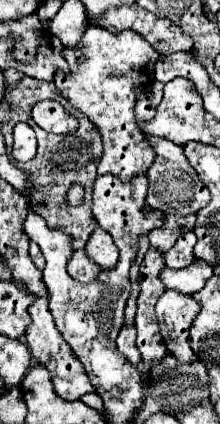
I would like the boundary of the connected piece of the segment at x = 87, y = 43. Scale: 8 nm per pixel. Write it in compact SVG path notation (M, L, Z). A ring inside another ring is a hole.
M88 26L82 40L72 48L64 48L62 52L68 62L68 72L58 72L54 82L60 94L76 110L86 114L102 134L104 154L98 164L98 174L112 174L124 182L136 174L146 174L156 158L156 152L136 126L136 88L148 88L154 82L154 64L158 62L160 54L148 40L130 30L110 34L98 26Z

